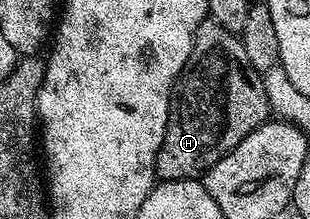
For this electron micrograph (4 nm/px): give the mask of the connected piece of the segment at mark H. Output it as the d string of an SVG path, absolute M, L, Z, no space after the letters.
M208 17L197 29L195 47L189 53L189 61L183 66L179 81L171 92L171 112L163 144L157 153L155 174L163 181L202 176L217 161L221 161L221 157L228 155L242 139L249 137L249 133L253 133L259 124L268 122L268 119L269 108L263 80L260 72L255 71L244 57L243 42L236 32L217 25L214 19Z

